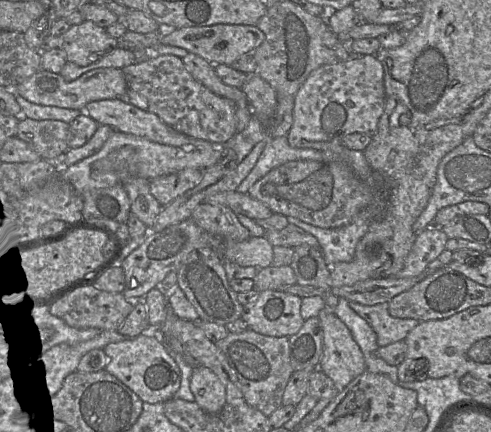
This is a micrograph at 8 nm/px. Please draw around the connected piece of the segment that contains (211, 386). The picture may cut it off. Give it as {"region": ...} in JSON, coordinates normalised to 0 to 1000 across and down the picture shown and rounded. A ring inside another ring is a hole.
{"region":[[[397,845],[387,875],[397,931],[424,956],[444,956],[460,931],[458,894],[444,870],[411,845]]]}

